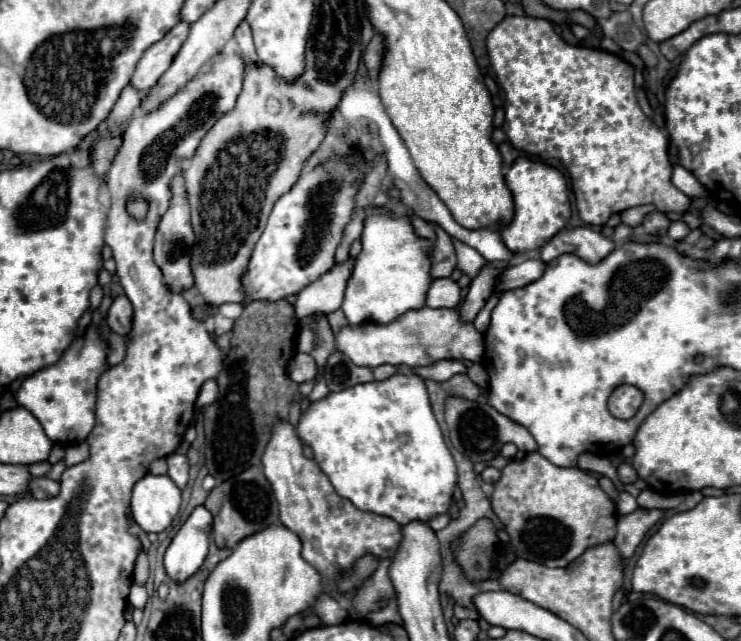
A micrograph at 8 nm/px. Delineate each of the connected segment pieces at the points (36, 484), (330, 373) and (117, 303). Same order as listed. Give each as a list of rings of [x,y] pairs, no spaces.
[[[32,476],[30,482],[28,482],[28,492],[34,496],[34,498],[48,498],[48,496],[56,496],[56,492],[60,490],[60,484],[50,480],[50,478],[38,478],[38,476]]]
[[[342,352],[330,354],[326,366],[324,366],[324,380],[330,388],[330,392],[340,392],[344,388],[362,384],[362,382],[372,382],[372,370],[366,366],[356,366],[348,356]]]
[[[120,294],[112,302],[112,306],[108,310],[106,322],[108,322],[108,326],[116,334],[120,334],[120,336],[126,336],[128,334],[128,328],[130,328],[130,322],[132,322],[132,304],[130,304],[130,300],[124,294]]]

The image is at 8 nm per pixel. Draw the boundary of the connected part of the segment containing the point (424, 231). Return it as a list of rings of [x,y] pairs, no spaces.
[[[412,216],[412,224],[414,224],[414,228],[416,228],[416,232],[418,232],[420,236],[424,236],[424,238],[430,238],[432,242],[436,240],[436,234],[434,234],[432,226],[430,226],[426,220],[422,220],[420,216]]]

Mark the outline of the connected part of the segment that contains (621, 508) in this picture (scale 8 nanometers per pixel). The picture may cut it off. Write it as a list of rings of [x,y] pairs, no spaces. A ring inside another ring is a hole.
[[[622,494],[620,500],[618,500],[618,514],[630,514],[638,508],[636,504],[636,498],[630,496],[630,494]]]

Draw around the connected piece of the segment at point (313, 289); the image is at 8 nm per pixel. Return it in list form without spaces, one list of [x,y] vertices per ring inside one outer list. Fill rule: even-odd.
[[[352,262],[336,264],[332,272],[326,272],[316,284],[310,284],[296,296],[294,314],[298,320],[308,318],[312,314],[330,314],[342,306],[346,282],[352,272]]]

